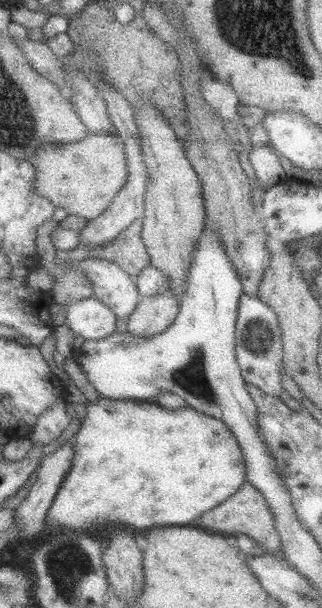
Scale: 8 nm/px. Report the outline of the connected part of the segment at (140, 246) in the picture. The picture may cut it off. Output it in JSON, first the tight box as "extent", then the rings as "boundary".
{"extent":[89,218,153,278],"boundary":[[[144,218],[138,219],[127,231],[125,231],[115,242],[105,246],[93,246],[89,257],[109,259],[123,267],[134,278],[153,266],[151,254],[144,240],[143,230]]]}

